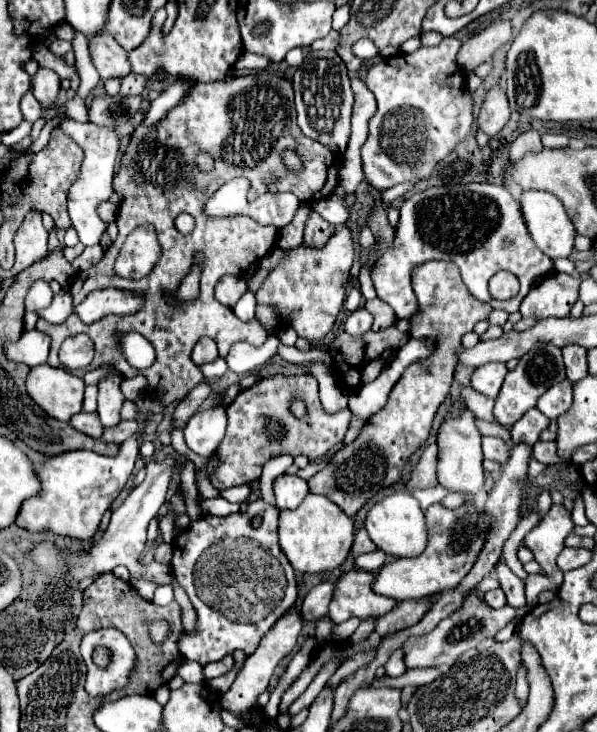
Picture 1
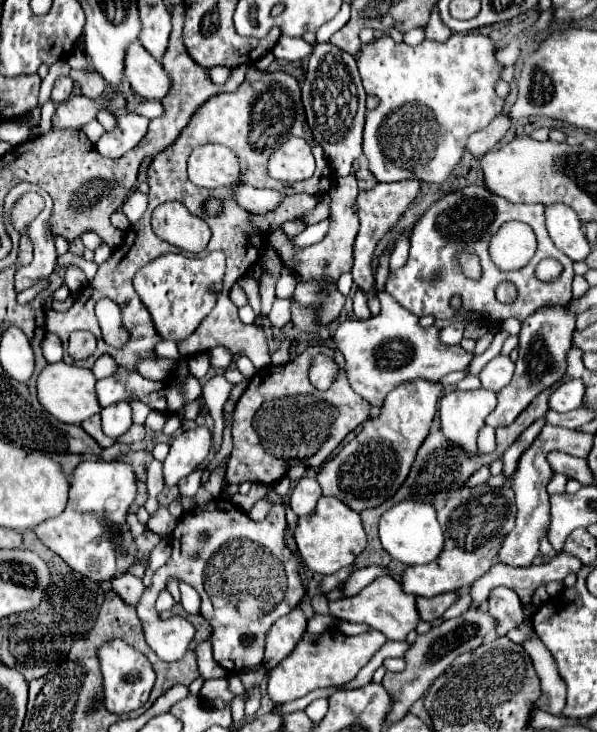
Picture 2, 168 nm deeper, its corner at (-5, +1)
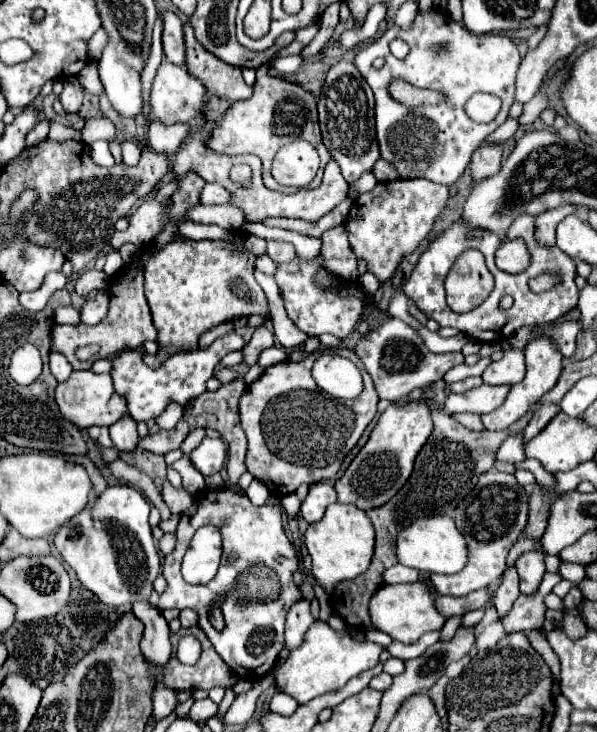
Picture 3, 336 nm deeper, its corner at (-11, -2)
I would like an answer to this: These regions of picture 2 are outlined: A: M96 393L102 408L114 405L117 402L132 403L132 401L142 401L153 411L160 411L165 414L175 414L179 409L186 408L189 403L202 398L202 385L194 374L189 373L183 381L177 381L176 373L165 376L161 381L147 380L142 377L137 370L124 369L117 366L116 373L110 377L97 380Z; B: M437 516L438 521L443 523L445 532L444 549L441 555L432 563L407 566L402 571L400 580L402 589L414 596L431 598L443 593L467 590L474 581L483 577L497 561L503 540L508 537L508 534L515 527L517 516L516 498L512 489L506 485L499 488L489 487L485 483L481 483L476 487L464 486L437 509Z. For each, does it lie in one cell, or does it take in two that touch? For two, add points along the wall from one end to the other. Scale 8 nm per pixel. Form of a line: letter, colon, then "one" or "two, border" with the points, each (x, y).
A: one
B: one

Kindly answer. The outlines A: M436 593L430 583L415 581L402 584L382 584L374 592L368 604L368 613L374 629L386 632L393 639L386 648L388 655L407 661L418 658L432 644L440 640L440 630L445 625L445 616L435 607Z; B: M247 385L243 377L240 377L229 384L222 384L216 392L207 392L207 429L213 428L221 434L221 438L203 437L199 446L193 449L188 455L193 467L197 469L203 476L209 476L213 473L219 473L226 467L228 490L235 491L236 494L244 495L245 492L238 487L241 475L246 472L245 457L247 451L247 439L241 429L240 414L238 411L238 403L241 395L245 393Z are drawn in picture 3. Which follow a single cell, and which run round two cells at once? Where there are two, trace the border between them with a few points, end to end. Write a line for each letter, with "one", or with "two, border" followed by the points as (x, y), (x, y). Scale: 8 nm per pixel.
A: two, border (439, 631), (427, 631), (413, 643), (403, 643), (396, 639), (393, 641)
B: two, border (221, 437), (227, 447), (226, 466)

